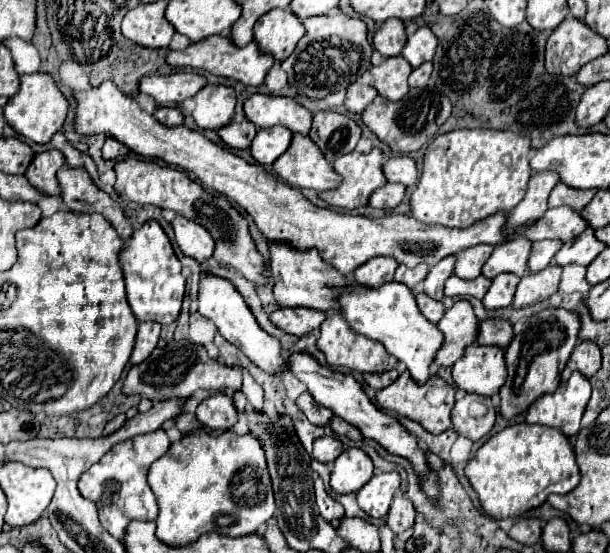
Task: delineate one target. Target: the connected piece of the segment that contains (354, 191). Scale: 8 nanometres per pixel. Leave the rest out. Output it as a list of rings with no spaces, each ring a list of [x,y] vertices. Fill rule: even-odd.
[[[372,148],[368,154],[350,152],[334,162],[334,170],[342,176],[342,184],[336,190],[320,192],[318,196],[336,208],[360,208],[366,206],[372,192],[388,184],[384,176],[384,152]]]

